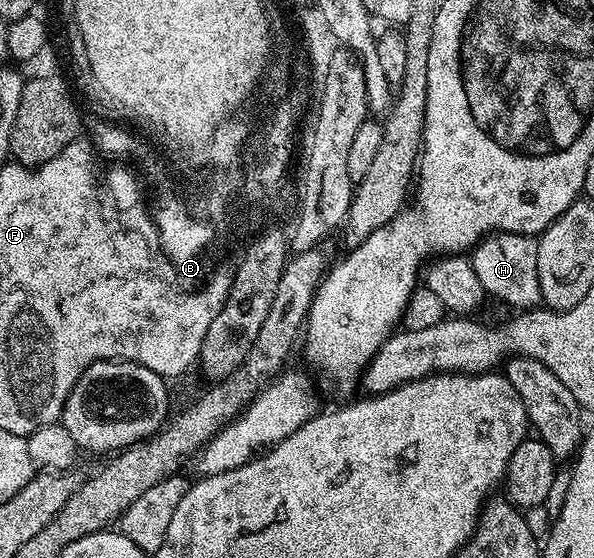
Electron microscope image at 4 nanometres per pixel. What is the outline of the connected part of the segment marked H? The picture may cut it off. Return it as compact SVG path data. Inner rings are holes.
M494 232L472 248L469 260L488 296L495 296L521 311L540 302L538 245L534 236Z

